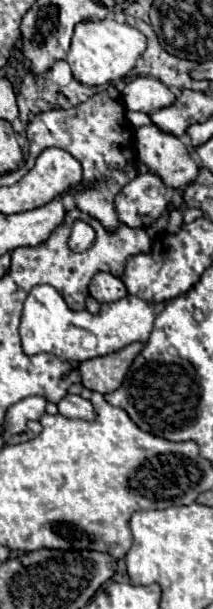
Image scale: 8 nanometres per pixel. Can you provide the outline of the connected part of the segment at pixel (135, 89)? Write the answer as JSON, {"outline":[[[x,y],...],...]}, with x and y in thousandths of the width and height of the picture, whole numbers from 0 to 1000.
{"outline":[[[653,125],[624,135],[606,135],[577,144],[568,158],[596,181],[653,181],[681,187],[718,187],[728,181],[803,174],[803,167],[822,167],[803,148],[737,128],[700,125]]]}

